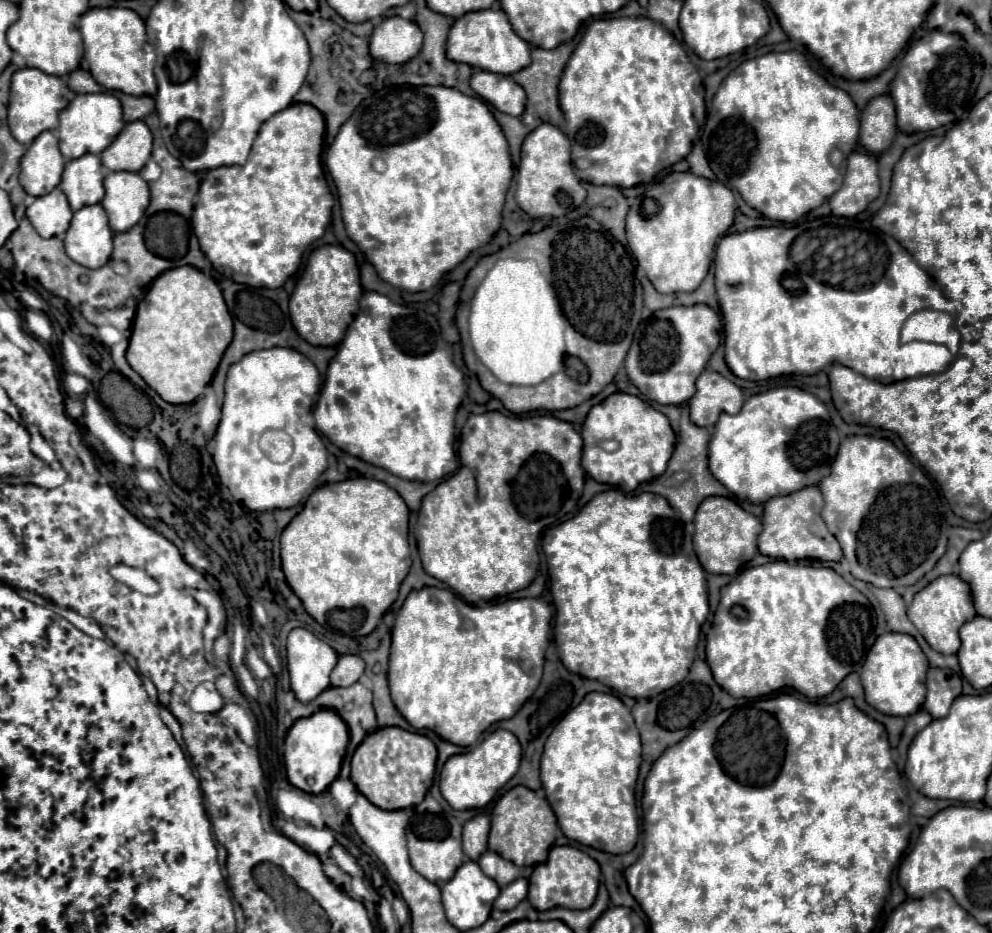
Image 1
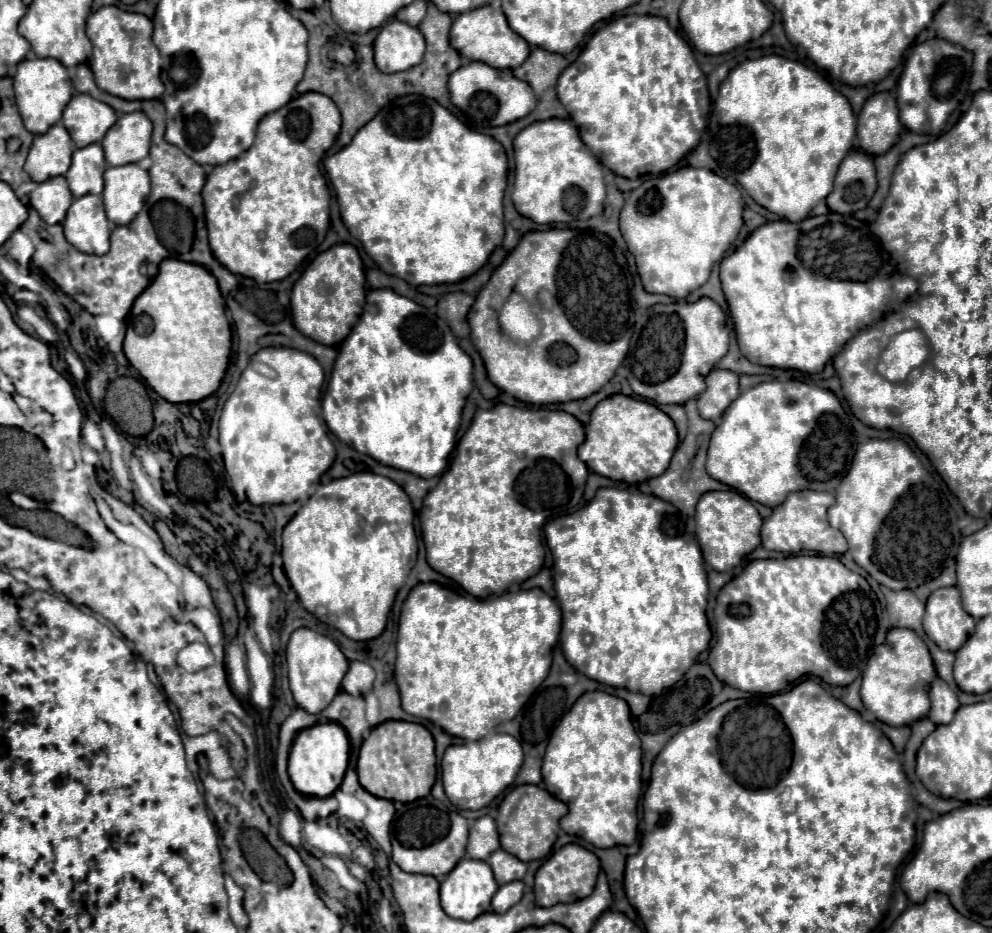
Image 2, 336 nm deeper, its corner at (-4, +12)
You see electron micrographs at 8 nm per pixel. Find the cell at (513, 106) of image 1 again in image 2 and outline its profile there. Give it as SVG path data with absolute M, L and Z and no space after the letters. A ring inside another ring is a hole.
M470 62L452 72L448 88L452 104L460 108L460 112L466 116L470 124L474 120L486 120L490 126L504 126L528 116L536 106L534 92L526 82L518 80L514 74L506 70L496 70L484 62Z

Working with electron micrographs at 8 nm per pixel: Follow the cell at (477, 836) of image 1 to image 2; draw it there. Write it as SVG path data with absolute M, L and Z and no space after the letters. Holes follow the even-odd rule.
M490 816L478 818L470 826L470 838L468 838L466 854L474 860L486 860L498 848L500 848L500 838L498 838L496 822Z

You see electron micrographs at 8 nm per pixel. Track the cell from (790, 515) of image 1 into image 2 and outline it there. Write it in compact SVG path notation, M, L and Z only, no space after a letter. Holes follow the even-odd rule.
M792 492L784 500L784 504L776 506L772 514L762 524L762 546L768 550L784 552L784 554L800 554L800 552L816 552L816 554L844 554L848 550L848 542L844 540L840 530L828 526L826 510L834 504L834 496L830 492Z

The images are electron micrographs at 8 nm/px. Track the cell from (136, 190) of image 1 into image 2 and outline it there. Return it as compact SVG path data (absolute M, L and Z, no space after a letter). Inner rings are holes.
M138 164L106 168L104 172L104 208L114 224L128 224L144 206L150 194L150 176Z

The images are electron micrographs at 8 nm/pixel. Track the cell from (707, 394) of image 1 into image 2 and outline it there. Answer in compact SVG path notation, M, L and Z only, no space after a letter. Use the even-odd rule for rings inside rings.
M714 368L706 376L706 390L698 396L698 412L706 420L718 420L732 400L740 394L738 374L722 368Z

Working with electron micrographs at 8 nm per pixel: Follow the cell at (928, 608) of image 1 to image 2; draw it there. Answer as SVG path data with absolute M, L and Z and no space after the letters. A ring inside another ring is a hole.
M956 586L934 590L926 602L924 632L942 650L956 652L974 632L976 620L964 612Z

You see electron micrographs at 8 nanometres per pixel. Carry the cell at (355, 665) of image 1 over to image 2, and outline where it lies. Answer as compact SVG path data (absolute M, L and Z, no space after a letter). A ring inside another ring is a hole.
M354 660L354 662L350 662L350 668L342 680L342 690L348 694L354 694L354 696L366 694L372 688L374 676L376 674L374 674L372 666L368 666L366 662Z

